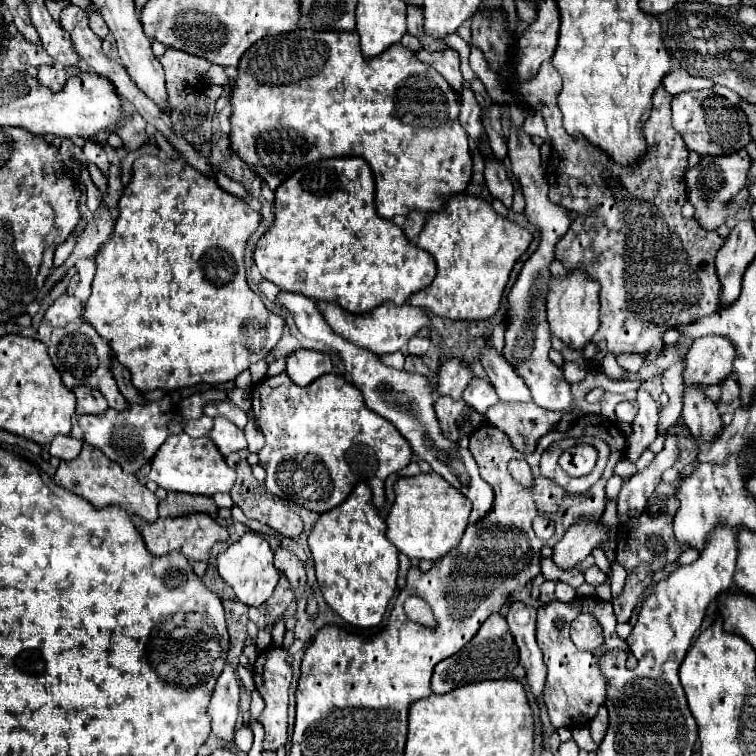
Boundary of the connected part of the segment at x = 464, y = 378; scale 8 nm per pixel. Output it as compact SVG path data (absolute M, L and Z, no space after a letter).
M447 358L439 368L437 380L437 394L447 394L453 400L459 400L465 386L473 378L473 370L461 358Z

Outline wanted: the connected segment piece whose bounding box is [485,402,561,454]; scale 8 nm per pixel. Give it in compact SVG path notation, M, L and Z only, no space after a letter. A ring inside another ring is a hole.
M497 402L487 410L487 422L501 428L517 450L531 454L535 450L537 438L551 432L559 420L559 412L549 412L535 402Z

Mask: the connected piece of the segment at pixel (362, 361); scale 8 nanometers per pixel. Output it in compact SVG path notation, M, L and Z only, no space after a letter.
M281 292L279 294L279 304L285 306L293 314L295 324L297 324L299 332L305 338L319 340L329 350L337 352L337 356L341 358L347 374L351 376L353 386L357 386L361 390L361 394L365 398L365 406L369 410L373 410L375 414L383 416L385 420L389 420L407 438L413 452L433 468L433 472L443 476L447 482L451 482L451 486L455 486L463 496L467 496L473 502L469 522L477 522L479 518L483 518L493 506L493 490L479 476L479 468L477 468L477 462L471 456L471 452L467 448L461 448L457 442L451 442L449 438L445 438L445 434L443 434L443 430L437 422L435 410L433 410L433 384L427 380L427 376L385 366L381 362L381 356L377 356L371 350L365 350L365 348L341 338L339 334L335 334L329 328L323 314L317 310L315 300L305 298L303 294Z

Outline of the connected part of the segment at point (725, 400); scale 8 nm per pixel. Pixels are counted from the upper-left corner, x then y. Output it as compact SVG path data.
M733 374L729 378L725 378L725 382L719 384L721 386L721 398L717 404L721 406L731 406L737 398L739 398L739 386L737 386L737 380L733 378Z

